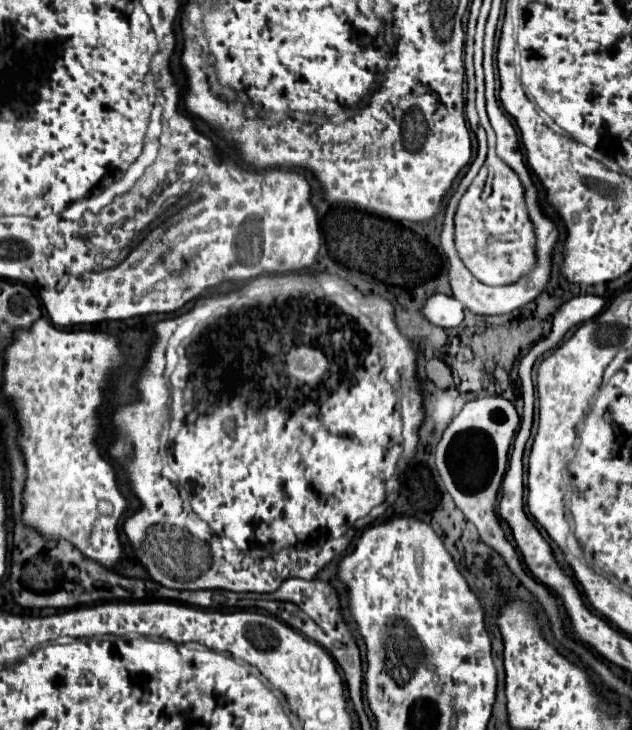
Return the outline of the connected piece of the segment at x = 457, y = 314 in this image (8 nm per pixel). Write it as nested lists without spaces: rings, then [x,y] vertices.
[[[433,294],[425,300],[425,306],[421,308],[421,314],[439,328],[455,328],[463,322],[463,306],[459,300],[447,294]]]

